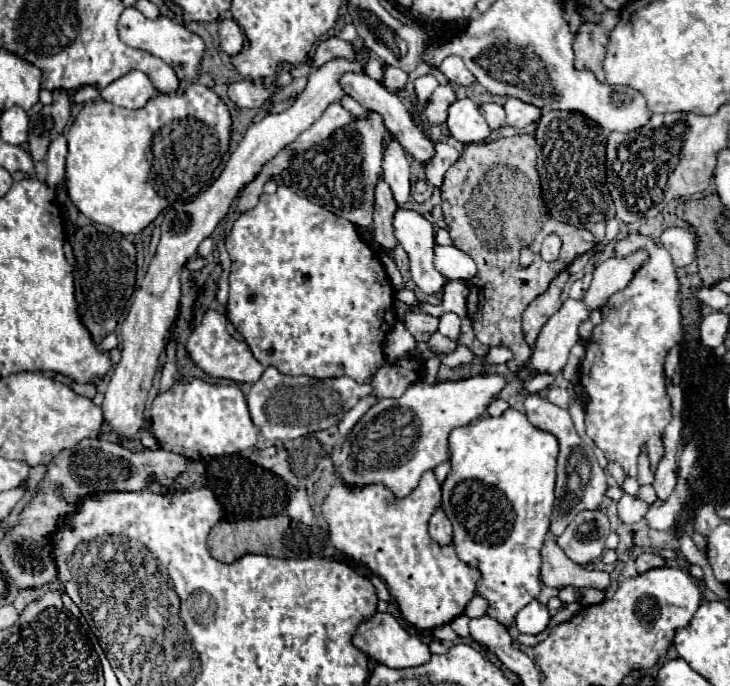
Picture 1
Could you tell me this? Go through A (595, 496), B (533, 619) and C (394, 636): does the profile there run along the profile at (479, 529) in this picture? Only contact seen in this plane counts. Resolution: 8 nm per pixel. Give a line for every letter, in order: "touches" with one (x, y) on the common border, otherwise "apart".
A: touches (556, 463)
B: touches (523, 606)
C: apart

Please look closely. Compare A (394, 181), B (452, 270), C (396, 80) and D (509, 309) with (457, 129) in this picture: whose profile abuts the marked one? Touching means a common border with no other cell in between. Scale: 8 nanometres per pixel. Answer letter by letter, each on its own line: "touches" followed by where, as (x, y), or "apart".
A: apart
B: apart
C: apart
D: touches (478, 142)

